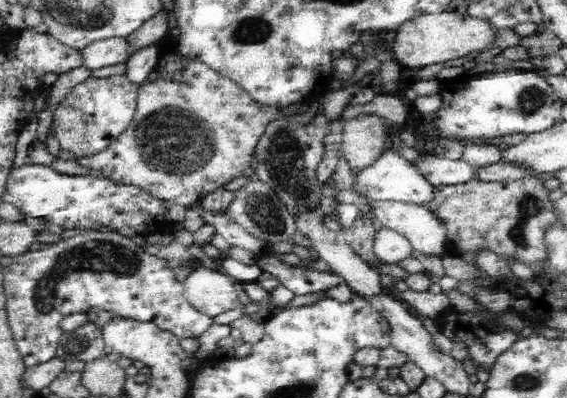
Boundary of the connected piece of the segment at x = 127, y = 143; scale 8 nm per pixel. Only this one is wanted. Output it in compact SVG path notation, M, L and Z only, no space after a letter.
M180 53L160 56L159 63L155 70L159 74L159 77L152 82L147 81L147 83L141 85L138 89L136 110L127 129L119 135L119 138L116 138L115 141L111 142L111 145L104 151L101 151L92 157L75 157L75 161L85 168L91 167L91 169L99 169L99 171L103 171L103 173L109 177L108 179L115 183L139 188L166 203L173 205L177 204L189 208L194 203L201 204L201 201L203 201L205 196L214 192L216 189L225 187L225 185L227 185L228 182L231 182L235 177L245 176L250 173L259 139L263 137L265 128L274 119L282 116L282 114L280 108L257 103L240 85L237 85L233 80L225 77L223 74L217 73L217 71L205 65L204 62L186 58Z

